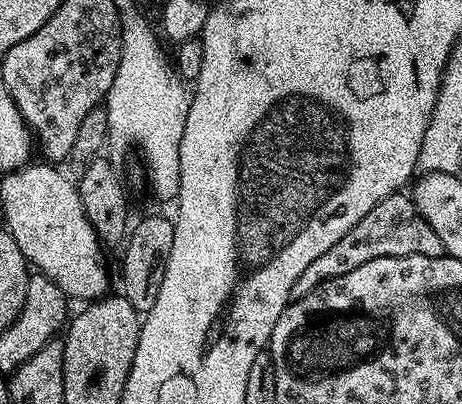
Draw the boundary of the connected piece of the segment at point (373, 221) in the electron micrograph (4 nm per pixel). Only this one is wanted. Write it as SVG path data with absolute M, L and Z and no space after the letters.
M405 191L393 193L387 199L375 203L375 207L371 207L371 211L367 211L367 215L363 215L363 219L359 219L359 223L355 223L355 227L351 227L351 231L347 231L347 235L343 235L343 239L339 239L335 247L331 247L331 251L323 251L323 255L319 255L319 259L315 259L315 263L311 263L311 267L307 267L307 271L303 271L299 279L295 279L295 285L289 292L289 299L290 301L303 299L303 295L319 287L319 283L343 275L347 271L355 271L355 267L371 263L371 259L403 255L446 256L439 235L435 235L431 223L423 219L412 196Z

